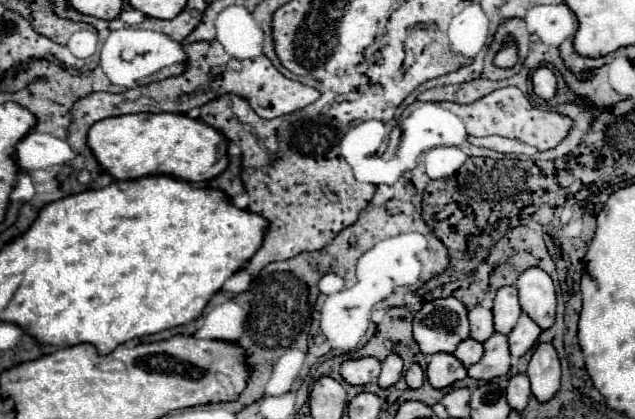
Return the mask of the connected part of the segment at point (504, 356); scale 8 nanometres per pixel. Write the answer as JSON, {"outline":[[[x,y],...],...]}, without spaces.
{"outline":[[[494,332],[490,340],[484,342],[484,356],[480,362],[468,368],[470,378],[478,380],[492,380],[502,376],[510,370],[510,350],[508,350],[508,336]]]}

